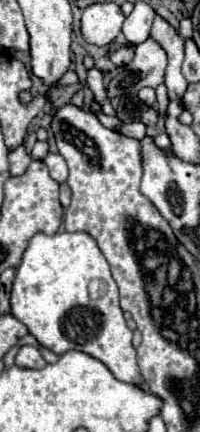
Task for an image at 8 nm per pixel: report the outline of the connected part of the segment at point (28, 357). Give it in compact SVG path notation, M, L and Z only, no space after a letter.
M24 345L16 355L16 365L24 367L24 369L42 369L46 365L46 361L36 347Z

